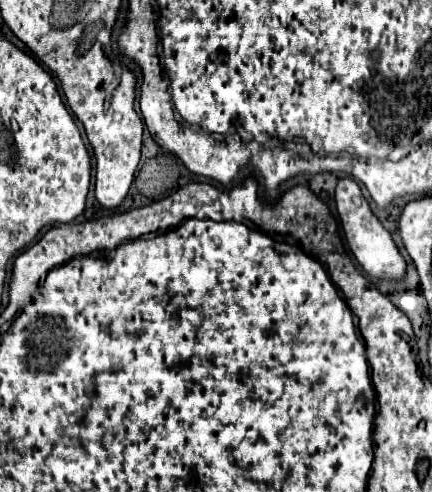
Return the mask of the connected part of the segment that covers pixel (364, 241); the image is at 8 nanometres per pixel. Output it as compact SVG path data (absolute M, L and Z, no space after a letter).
M343 178L337 184L335 200L337 200L337 212L339 212L339 220L341 220L341 226L343 226L345 236L347 236L349 250L353 252L353 256L357 258L357 262L363 266L363 270L369 276L377 278L377 280L393 280L393 282L403 280L407 264L405 264L399 248L395 246L391 234L383 228L383 224L371 212L369 202L361 194L361 188L353 180Z

